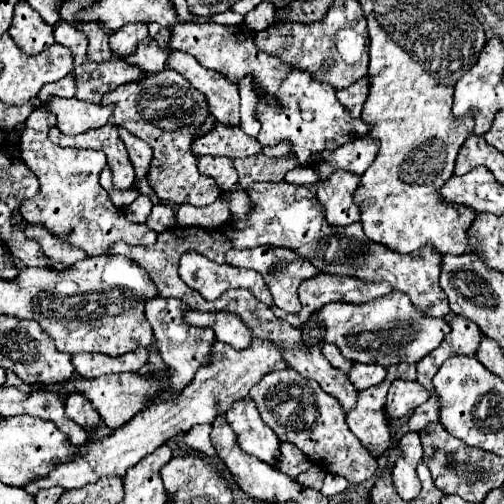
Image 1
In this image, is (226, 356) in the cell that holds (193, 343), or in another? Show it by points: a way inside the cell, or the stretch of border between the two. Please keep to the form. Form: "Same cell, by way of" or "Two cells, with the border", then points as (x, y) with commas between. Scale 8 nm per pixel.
Two cells, with the border (177, 396), (192, 382), (194, 375), (200, 370), (200, 367), (209, 363), (211, 348), (216, 340)

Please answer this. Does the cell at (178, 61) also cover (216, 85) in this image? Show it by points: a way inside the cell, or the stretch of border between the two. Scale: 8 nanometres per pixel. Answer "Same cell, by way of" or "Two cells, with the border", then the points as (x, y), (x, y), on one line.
Same cell, by way of (199, 70)

